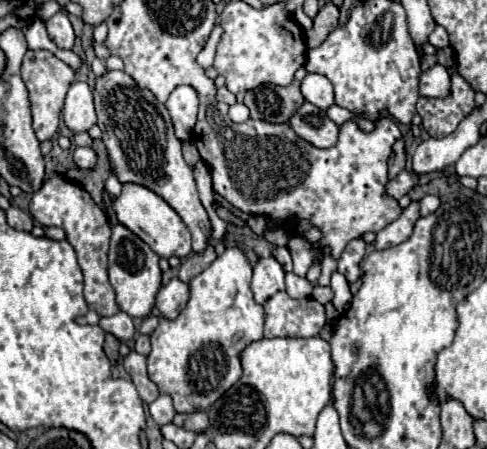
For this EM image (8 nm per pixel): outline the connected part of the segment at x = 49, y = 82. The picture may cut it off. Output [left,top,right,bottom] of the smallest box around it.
[22,50,74,142]

